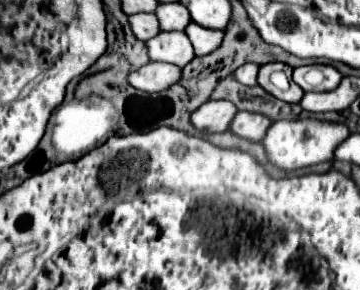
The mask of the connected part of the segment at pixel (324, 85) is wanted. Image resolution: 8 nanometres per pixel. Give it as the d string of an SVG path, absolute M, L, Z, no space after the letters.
M311 64L311 66L295 68L293 80L305 92L329 92L337 88L337 84L341 82L341 74L333 66Z

